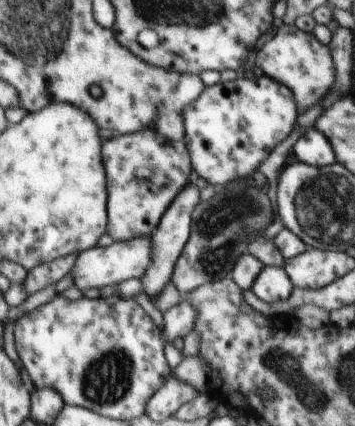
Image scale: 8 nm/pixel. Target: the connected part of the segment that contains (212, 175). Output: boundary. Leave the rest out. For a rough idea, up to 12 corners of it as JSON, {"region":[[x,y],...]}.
{"region":[[255,74],[183,113],[193,171],[252,176],[297,123],[291,89]]}

